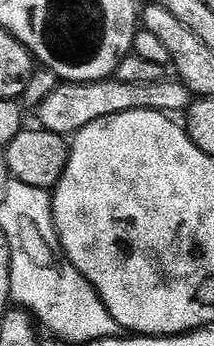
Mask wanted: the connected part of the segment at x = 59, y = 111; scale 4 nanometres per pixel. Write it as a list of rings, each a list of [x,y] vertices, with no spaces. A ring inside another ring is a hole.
[[[116,77],[94,83],[62,82],[36,108],[36,111],[41,117],[40,126],[44,130],[73,137],[87,125],[91,125],[91,121],[99,121],[103,117],[111,117],[128,111],[188,112],[191,92],[184,82],[176,82],[128,83]]]

